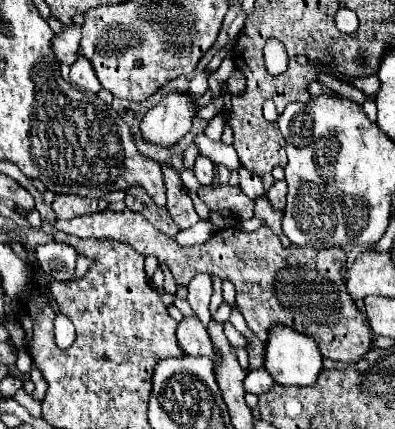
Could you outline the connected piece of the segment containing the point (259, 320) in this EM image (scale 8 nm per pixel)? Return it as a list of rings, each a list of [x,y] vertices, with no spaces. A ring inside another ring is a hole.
[[[106,209],[68,221],[44,219],[40,231],[52,237],[62,231],[80,239],[92,237],[128,243],[144,257],[154,255],[160,263],[166,263],[178,285],[188,285],[196,273],[212,273],[220,279],[230,279],[236,287],[236,305],[244,315],[246,325],[260,341],[266,341],[272,323],[282,323],[312,337],[318,343],[322,357],[332,361],[358,363],[372,349],[374,333],[346,289],[346,253],[340,247],[330,247],[326,251],[294,245],[282,247],[280,239],[268,227],[260,227],[254,233],[228,227],[214,233],[204,245],[182,247],[174,237],[162,235],[140,213],[130,209],[124,209],[122,213]]]

